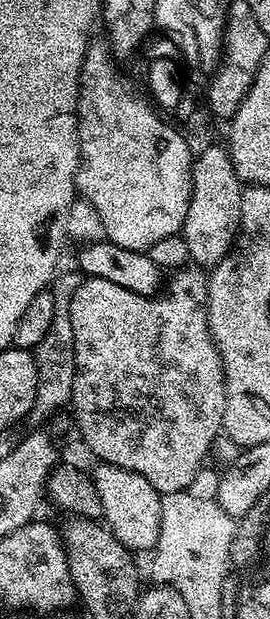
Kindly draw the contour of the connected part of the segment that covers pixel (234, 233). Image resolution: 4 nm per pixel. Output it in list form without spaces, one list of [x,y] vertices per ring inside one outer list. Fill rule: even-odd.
[[[224,145],[209,146],[193,160],[193,187],[187,208],[187,220],[181,235],[187,240],[187,252],[194,263],[212,268],[233,249],[241,229],[241,192],[243,183]]]

